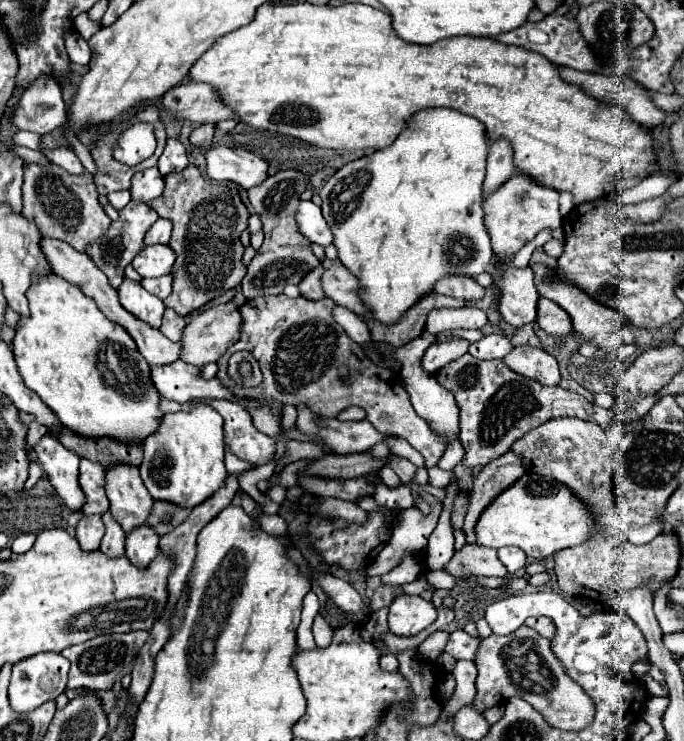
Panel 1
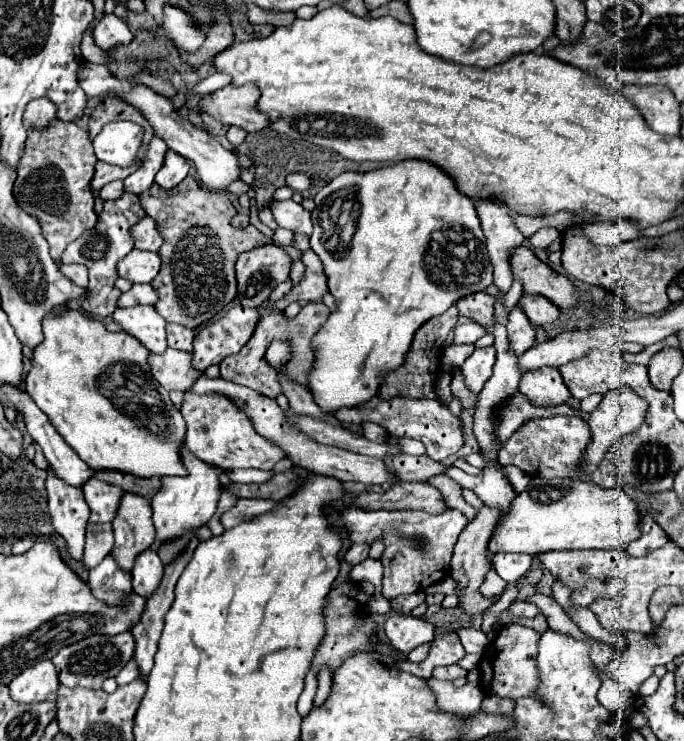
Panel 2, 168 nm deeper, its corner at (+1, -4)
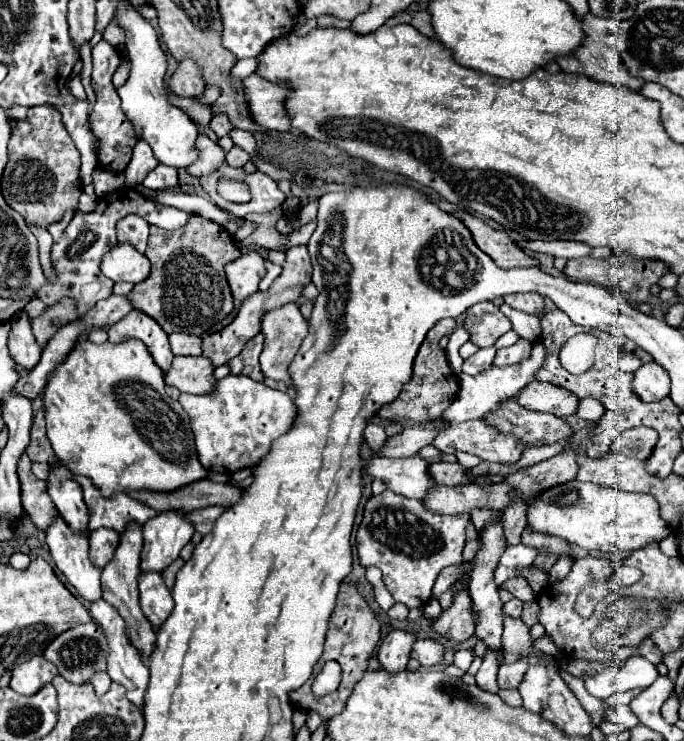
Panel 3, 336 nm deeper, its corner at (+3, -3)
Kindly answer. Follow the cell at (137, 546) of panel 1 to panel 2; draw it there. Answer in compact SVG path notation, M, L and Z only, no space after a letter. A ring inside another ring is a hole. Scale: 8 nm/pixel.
M153 550L141 552L141 556L137 556L135 560L131 576L133 576L133 592L143 598L151 598L151 594L159 588L159 582L163 578L163 564L157 552Z

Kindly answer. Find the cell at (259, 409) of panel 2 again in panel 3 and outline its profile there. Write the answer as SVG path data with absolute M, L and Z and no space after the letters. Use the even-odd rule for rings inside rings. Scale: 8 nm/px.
M419 455L403 459L371 457L371 461L363 463L363 473L371 475L371 479L383 481L391 491L411 499L421 499L433 485L427 475L427 461Z

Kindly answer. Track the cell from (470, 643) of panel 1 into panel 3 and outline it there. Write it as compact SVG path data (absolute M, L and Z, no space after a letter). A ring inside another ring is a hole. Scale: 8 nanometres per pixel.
M417 639L411 651L411 657L417 659L423 667L435 667L443 661L445 655L445 643L443 639Z

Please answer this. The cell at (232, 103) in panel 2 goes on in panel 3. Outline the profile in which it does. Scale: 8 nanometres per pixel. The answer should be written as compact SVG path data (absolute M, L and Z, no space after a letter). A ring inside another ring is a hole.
M249 75L243 79L243 93L251 111L251 119L263 129L289 131L291 123L285 113L283 101L287 97L287 87L261 79L259 75Z

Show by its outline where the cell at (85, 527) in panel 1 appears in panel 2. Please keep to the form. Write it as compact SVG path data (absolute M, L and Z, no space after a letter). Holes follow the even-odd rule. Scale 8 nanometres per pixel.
M87 524L87 542L83 562L87 568L95 568L113 548L111 524Z

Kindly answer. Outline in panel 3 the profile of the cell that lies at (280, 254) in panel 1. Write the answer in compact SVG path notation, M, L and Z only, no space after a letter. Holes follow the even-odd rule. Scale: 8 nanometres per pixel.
M249 251L239 259L227 263L225 273L233 297L237 301L243 301L249 295L257 293L259 281L265 275L265 257L261 257L257 251Z

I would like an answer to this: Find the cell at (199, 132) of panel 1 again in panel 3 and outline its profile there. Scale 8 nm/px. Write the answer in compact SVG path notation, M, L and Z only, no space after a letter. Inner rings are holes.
M213 115L209 127L217 133L217 137L225 137L231 131L231 123L229 123L227 115Z

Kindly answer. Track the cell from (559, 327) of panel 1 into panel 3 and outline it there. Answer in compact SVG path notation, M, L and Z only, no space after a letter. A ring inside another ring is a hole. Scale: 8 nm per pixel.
M519 293L519 295L505 295L503 299L513 309L519 309L519 311L525 311L525 313L531 313L531 315L541 315L545 311L545 299L543 299L543 295Z

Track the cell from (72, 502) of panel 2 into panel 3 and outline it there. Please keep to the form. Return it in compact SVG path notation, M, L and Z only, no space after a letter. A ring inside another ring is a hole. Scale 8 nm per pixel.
M55 515L51 527L47 529L47 545L57 569L79 591L79 595L87 601L99 599L101 569L95 567L87 557L87 533L71 531L71 527L67 527L67 521L61 515Z

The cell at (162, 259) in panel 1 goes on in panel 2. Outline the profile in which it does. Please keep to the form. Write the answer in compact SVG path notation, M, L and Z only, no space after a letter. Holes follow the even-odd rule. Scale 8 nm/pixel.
M131 250L123 260L117 262L117 274L137 284L149 284L159 274L159 254L157 252L143 252Z

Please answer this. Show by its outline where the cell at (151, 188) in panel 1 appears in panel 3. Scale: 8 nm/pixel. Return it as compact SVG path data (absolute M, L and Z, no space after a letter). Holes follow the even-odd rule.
M139 141L133 149L133 159L127 165L125 171L125 185L127 187L139 187L143 179L153 171L159 163L155 163L155 153L151 151L151 145L145 141Z

